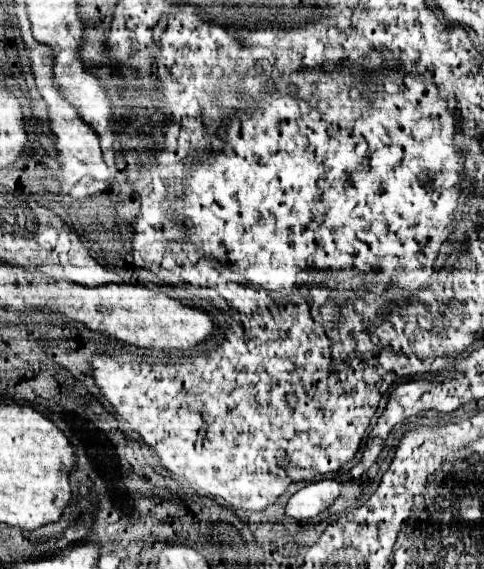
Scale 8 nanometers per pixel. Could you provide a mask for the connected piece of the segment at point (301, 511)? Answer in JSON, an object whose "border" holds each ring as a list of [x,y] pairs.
{"border":[[[337,479],[309,483],[307,487],[291,495],[285,507],[285,515],[293,519],[313,519],[337,499],[339,491],[341,491],[341,481]]]}

